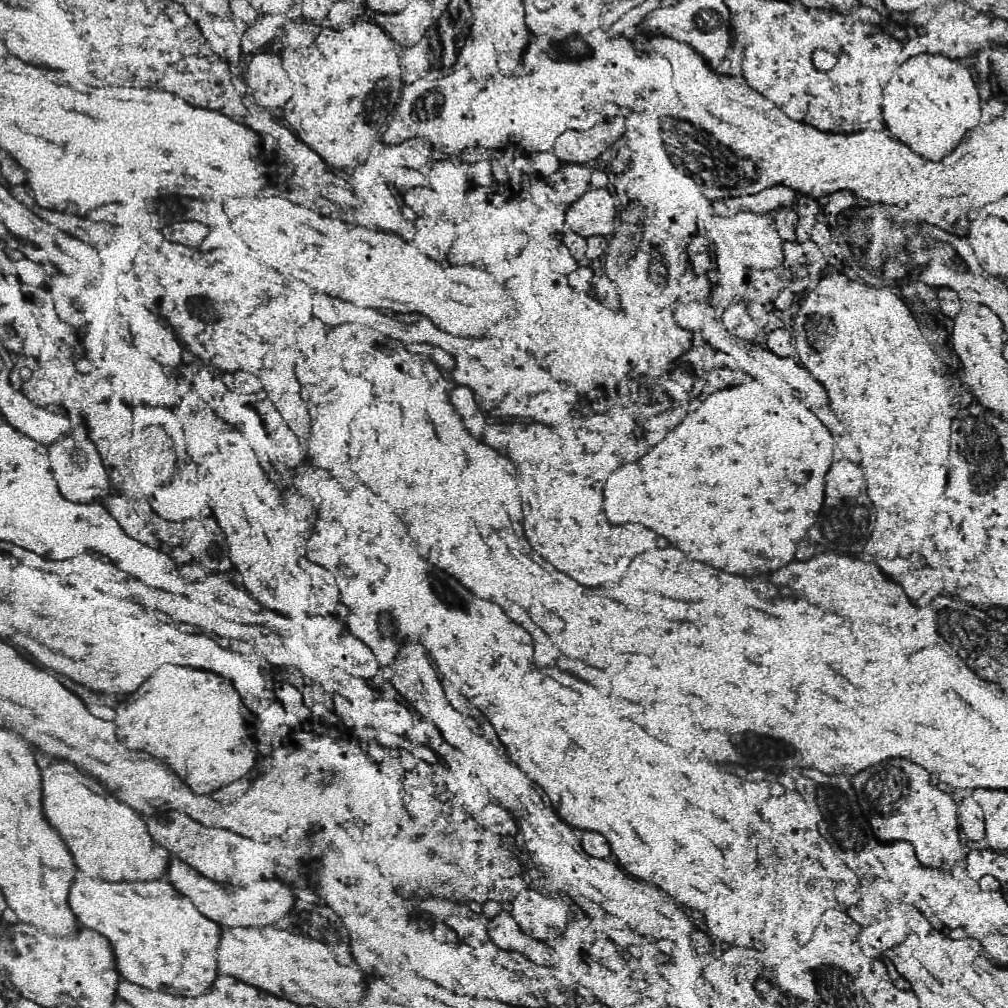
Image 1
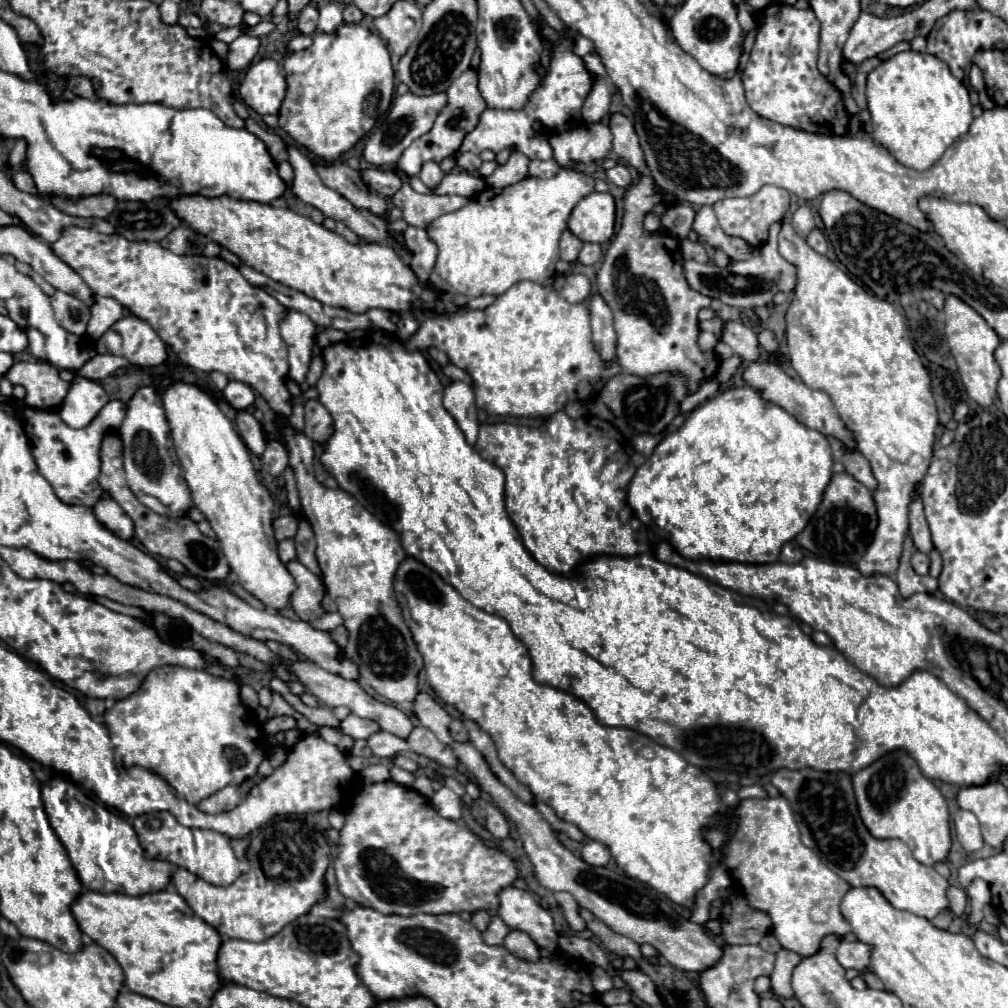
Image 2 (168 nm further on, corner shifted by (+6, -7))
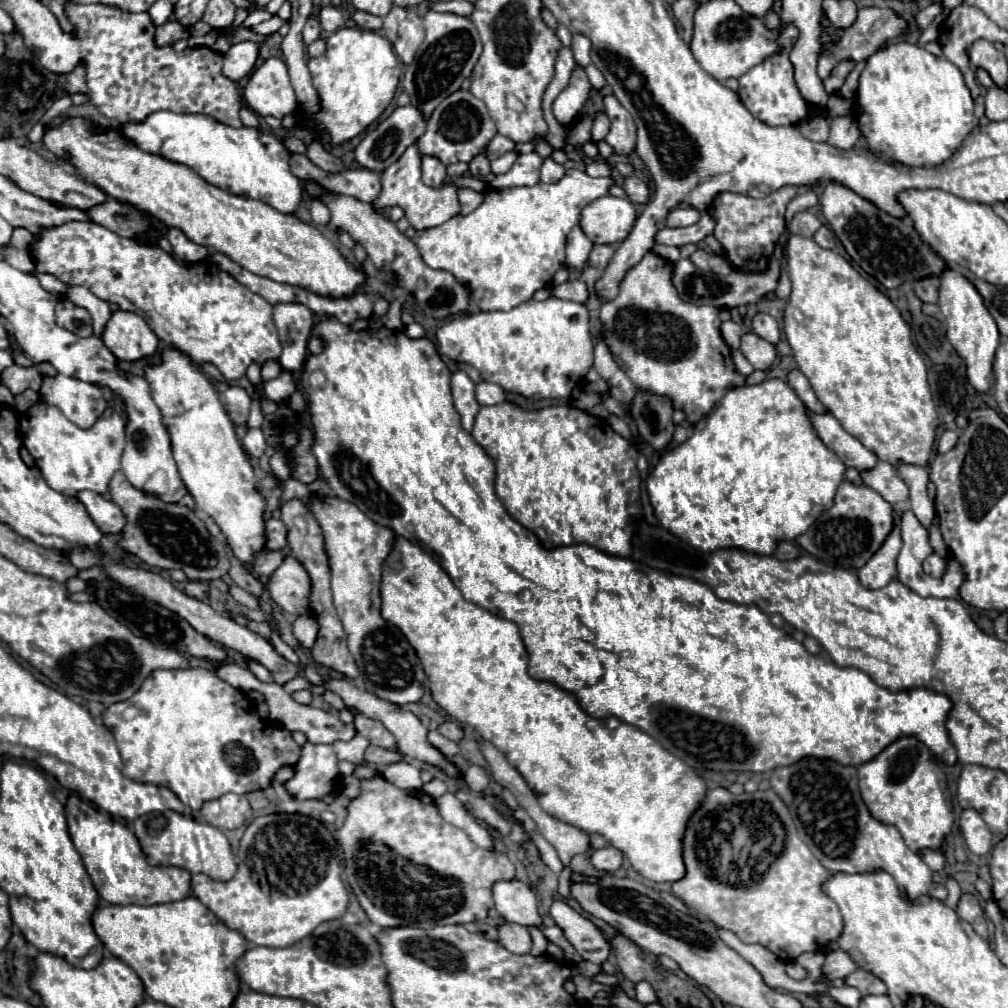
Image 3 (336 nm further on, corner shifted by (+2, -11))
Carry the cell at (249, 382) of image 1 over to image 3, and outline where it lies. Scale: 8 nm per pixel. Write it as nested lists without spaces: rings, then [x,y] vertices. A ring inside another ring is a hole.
[[[228,387],[224,391],[224,405],[236,425],[244,425],[252,405],[252,397],[242,387]]]

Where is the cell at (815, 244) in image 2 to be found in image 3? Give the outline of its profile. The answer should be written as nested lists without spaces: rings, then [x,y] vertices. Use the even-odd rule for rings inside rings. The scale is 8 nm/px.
[[[824,225],[816,231],[814,241],[816,241],[820,247],[824,247],[824,249],[834,249],[834,245],[836,245],[836,237],[834,237],[834,233],[832,233],[828,227],[824,227]]]

